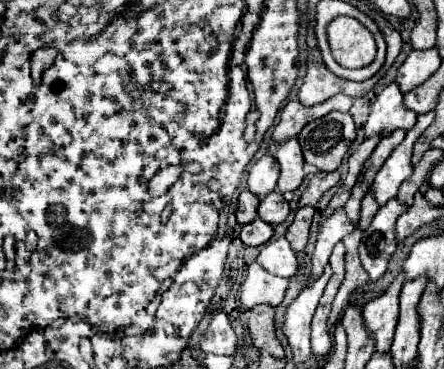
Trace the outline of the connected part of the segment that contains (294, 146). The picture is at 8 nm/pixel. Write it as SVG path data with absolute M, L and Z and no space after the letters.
M285 139L281 143L277 143L273 157L277 159L279 167L281 167L281 175L279 175L279 189L285 191L295 191L301 183L303 183L303 153L299 147L299 141L293 139Z

